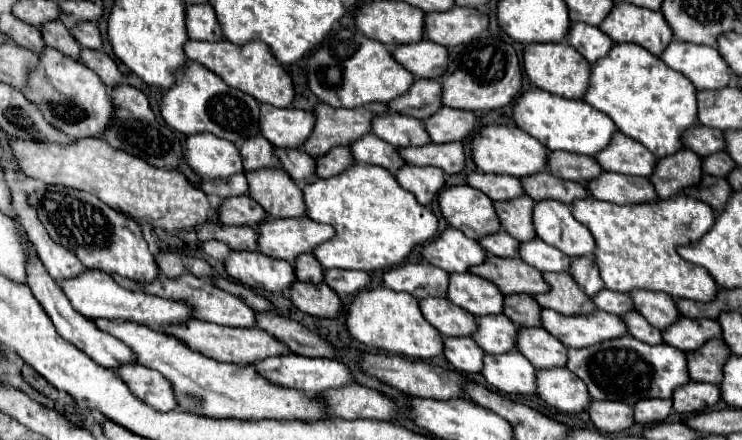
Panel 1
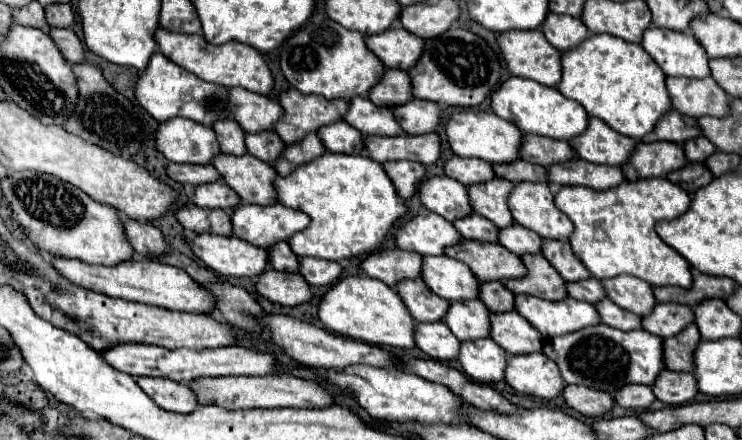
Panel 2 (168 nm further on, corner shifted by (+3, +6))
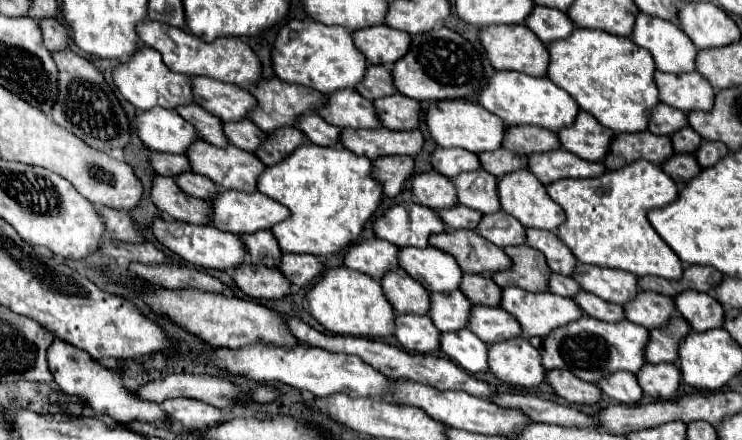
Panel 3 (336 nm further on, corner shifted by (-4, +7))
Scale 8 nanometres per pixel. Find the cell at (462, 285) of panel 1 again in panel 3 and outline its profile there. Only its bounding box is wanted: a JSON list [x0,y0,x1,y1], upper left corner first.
[397,247,461,291]

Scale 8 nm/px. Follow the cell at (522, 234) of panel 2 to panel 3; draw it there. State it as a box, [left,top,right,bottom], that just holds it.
[477,211,525,247]

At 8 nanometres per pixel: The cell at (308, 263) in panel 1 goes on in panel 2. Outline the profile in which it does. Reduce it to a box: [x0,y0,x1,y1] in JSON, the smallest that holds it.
[270,242,298,272]

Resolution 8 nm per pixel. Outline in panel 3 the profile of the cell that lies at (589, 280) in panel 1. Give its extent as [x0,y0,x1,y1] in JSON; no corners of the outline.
[527,229,577,275]

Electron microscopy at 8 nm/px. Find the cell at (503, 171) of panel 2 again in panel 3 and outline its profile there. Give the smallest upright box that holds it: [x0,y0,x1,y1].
[477,147,527,177]

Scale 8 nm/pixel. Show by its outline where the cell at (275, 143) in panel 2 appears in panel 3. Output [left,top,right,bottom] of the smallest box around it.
[223,119,267,151]

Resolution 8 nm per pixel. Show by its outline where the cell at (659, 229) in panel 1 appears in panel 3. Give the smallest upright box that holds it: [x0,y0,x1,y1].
[547,159,683,279]

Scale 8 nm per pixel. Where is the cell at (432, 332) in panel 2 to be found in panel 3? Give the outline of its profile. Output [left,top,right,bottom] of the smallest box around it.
[395,315,439,353]

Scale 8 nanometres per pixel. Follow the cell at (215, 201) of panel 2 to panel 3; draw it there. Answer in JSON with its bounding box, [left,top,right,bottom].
[175,171,217,199]

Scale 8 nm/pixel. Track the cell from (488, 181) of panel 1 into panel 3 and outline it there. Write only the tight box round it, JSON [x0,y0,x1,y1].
[431,147,481,177]

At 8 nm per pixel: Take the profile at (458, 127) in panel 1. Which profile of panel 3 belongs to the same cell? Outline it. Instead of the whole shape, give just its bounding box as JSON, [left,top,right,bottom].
[373,95,419,131]

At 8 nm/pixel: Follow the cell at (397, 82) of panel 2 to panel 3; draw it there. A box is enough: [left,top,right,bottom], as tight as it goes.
[355,65,395,101]

